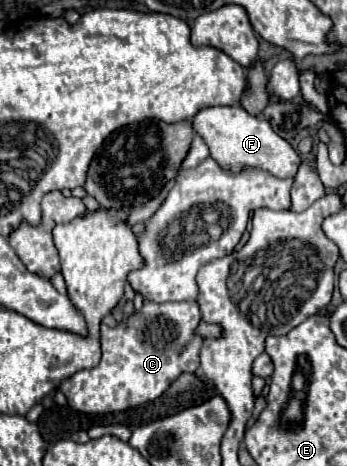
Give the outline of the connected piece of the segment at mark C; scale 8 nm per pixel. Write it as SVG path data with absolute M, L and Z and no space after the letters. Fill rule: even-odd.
M144 302L142 310L124 318L116 326L104 326L104 334L100 330L100 364L72 374L58 388L64 392L68 406L84 414L120 412L148 404L160 398L170 388L170 382L182 372L194 372L200 368L198 350L202 338L196 332L198 324L200 308L196 302Z

